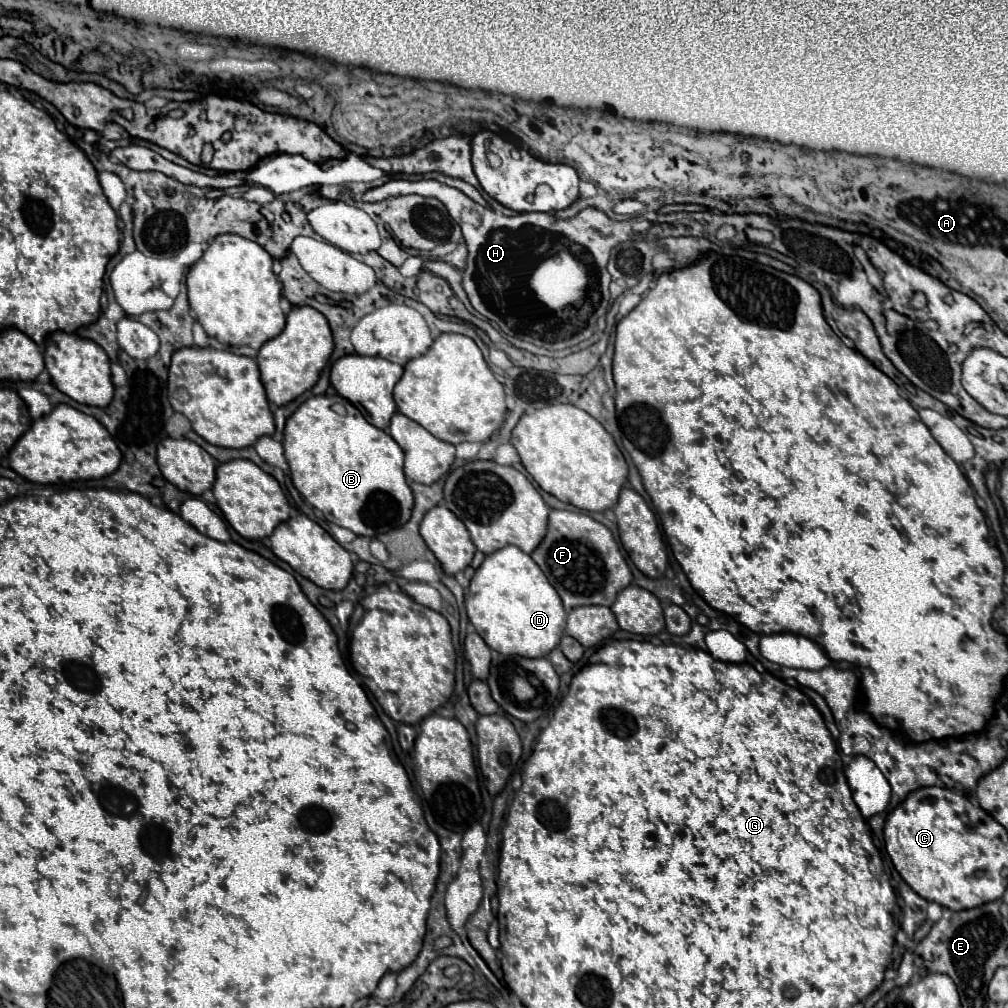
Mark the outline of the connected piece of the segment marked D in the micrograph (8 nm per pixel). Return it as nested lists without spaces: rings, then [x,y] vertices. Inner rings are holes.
[[[507,545],[485,557],[483,565],[475,571],[471,579],[465,605],[467,605],[467,617],[473,623],[475,631],[483,637],[483,641],[493,651],[503,653],[503,655],[519,655],[527,659],[547,657],[559,645],[561,633],[565,629],[567,615],[565,615],[563,603],[559,601],[559,595],[555,593],[545,573],[539,569],[539,565],[515,545]]]

